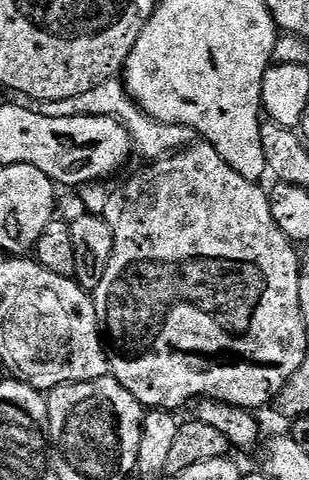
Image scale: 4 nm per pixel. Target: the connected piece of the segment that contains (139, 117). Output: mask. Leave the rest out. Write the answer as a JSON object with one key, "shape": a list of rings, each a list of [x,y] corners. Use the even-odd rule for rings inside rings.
{"shape":[[[119,78],[108,79],[106,82],[93,87],[87,93],[80,93],[76,97],[64,98],[62,101],[46,102],[41,99],[22,97],[17,100],[20,108],[30,109],[41,113],[42,117],[61,118],[74,116],[110,116],[120,120],[132,135],[133,144],[146,157],[145,160],[155,161],[167,158],[169,155],[193,146],[199,140],[194,127],[178,126],[173,123],[158,122],[136,104],[136,100],[129,94],[123,80]]]}

